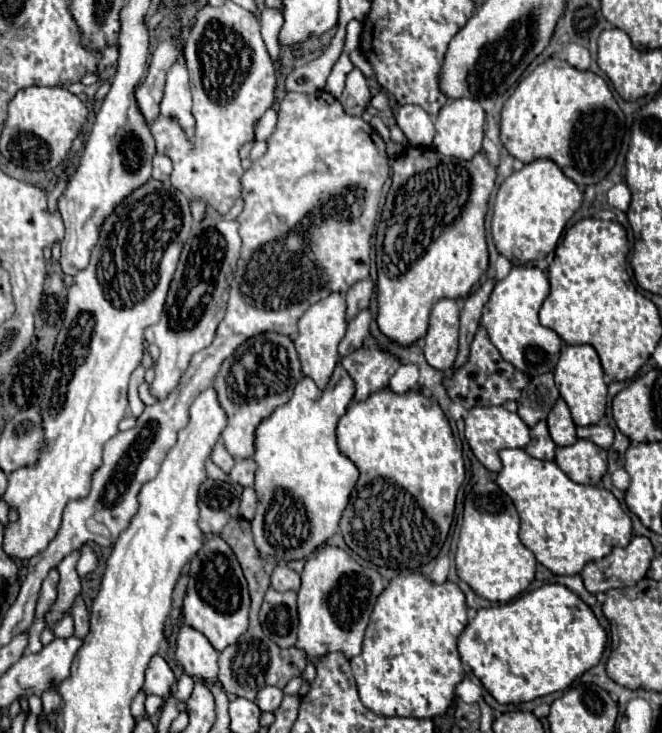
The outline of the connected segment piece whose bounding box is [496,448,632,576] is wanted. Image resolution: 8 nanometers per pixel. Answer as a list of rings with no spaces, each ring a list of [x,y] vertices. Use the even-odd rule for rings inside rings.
[[[522,448],[502,450],[500,452],[502,470],[496,476],[496,484],[500,490],[512,498],[518,514],[520,514],[520,542],[534,552],[536,560],[546,566],[555,575],[575,575],[582,572],[582,568],[590,560],[600,560],[610,554],[614,546],[626,546],[632,538],[632,522],[630,516],[624,514],[620,502],[602,486],[584,486],[572,482],[556,462],[536,460],[528,456]]]

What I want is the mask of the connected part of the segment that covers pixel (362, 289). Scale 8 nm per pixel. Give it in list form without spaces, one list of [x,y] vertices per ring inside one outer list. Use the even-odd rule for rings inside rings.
[[[362,280],[362,282],[354,284],[354,288],[350,288],[350,292],[346,292],[346,322],[354,320],[354,316],[358,312],[368,308],[372,290],[374,290],[374,284],[370,280]]]

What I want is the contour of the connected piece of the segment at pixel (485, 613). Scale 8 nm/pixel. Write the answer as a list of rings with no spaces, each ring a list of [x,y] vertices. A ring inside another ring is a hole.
[[[544,584],[518,600],[504,606],[478,610],[474,620],[464,628],[458,638],[458,652],[464,664],[470,666],[474,676],[500,704],[532,702],[540,696],[566,690],[576,678],[600,662],[606,648],[606,632],[592,614],[592,610],[566,586]]]

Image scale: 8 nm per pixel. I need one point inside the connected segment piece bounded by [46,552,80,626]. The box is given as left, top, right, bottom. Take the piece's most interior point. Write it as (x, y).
(69, 586)

